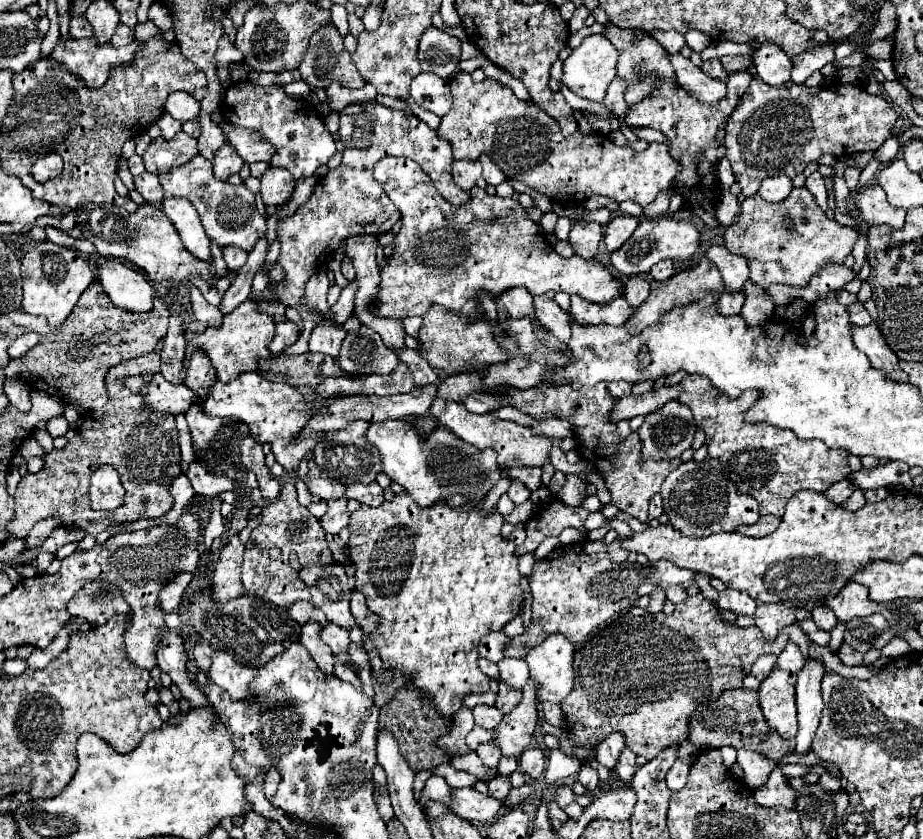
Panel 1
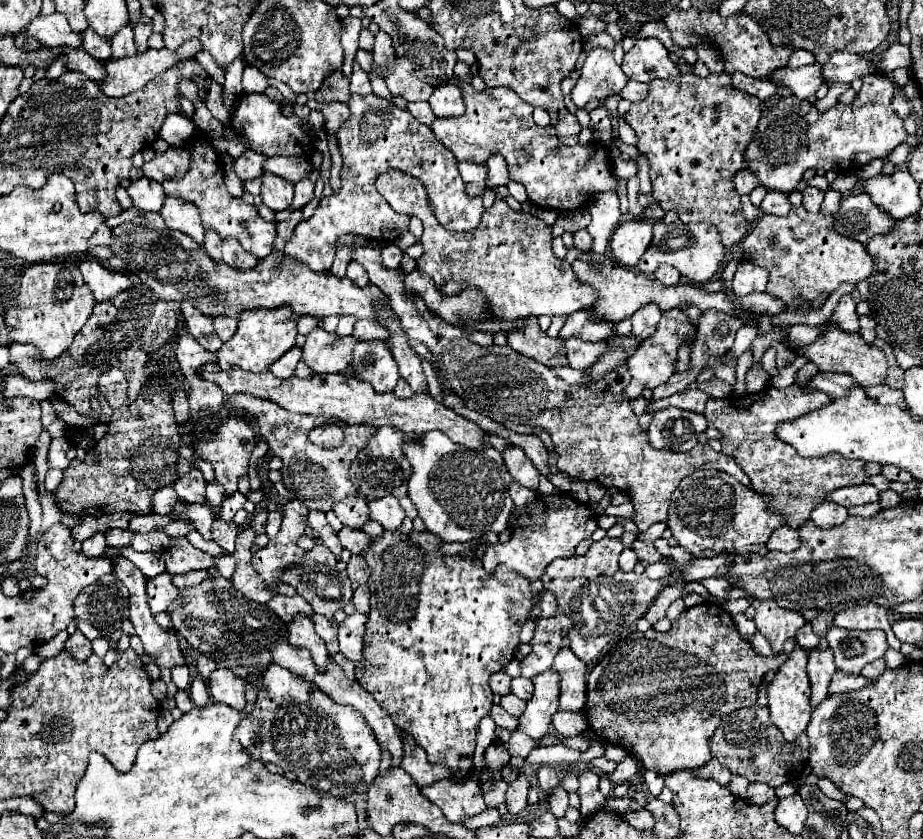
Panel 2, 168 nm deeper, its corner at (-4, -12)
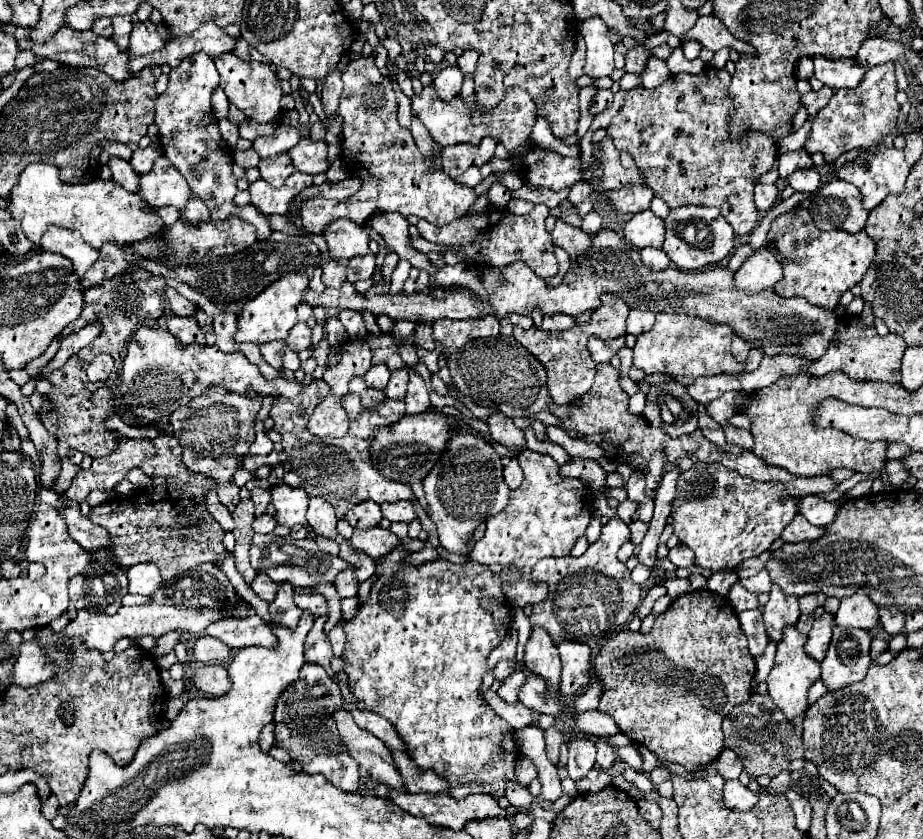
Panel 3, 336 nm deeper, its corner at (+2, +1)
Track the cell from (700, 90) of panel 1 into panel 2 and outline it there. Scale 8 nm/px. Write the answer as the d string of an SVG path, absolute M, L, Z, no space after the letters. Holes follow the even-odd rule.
M639 39L623 59L623 73L641 83L649 83L655 77L679 81L679 75L683 75L659 39Z

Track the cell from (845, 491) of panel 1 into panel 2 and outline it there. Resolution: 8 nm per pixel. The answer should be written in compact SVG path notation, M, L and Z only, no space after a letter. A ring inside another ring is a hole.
M821 503L817 509L811 511L811 521L819 527L831 527L831 525L841 525L847 519L847 507L835 505L835 503Z

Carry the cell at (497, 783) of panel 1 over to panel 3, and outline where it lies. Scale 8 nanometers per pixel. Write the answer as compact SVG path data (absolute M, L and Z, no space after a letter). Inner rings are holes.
M519 756L517 758L517 766L515 766L515 774L517 774L517 784L531 784L537 778L537 768L531 762L531 758L527 756Z

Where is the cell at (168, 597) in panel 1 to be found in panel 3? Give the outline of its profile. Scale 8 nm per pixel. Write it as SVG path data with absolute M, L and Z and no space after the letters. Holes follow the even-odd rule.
M135 564L127 570L129 578L129 594L151 596L161 586L161 574L153 564Z

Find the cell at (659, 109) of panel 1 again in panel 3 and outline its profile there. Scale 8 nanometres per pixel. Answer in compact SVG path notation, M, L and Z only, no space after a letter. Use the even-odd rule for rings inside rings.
M707 68L701 74L673 74L659 88L633 88L627 92L625 106L611 120L607 134L611 136L619 152L629 152L635 160L635 168L643 174L645 184L655 192L657 198L669 204L669 208L679 206L715 206L721 216L733 226L735 234L749 234L757 226L759 212L753 204L753 188L757 178L769 172L777 158L775 140L763 132L751 132L745 140L731 140L727 130L729 112L733 100L727 94L727 88L717 86L713 80L715 68Z

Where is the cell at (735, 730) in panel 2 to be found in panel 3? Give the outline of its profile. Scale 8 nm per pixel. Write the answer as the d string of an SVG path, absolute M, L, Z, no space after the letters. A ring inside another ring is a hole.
M753 694L749 702L735 706L735 710L723 720L723 732L725 746L743 760L745 772L751 778L775 778L781 770L789 766L789 762L803 758L803 716L797 716L793 720L785 718L785 714L773 704L773 700L767 694Z

